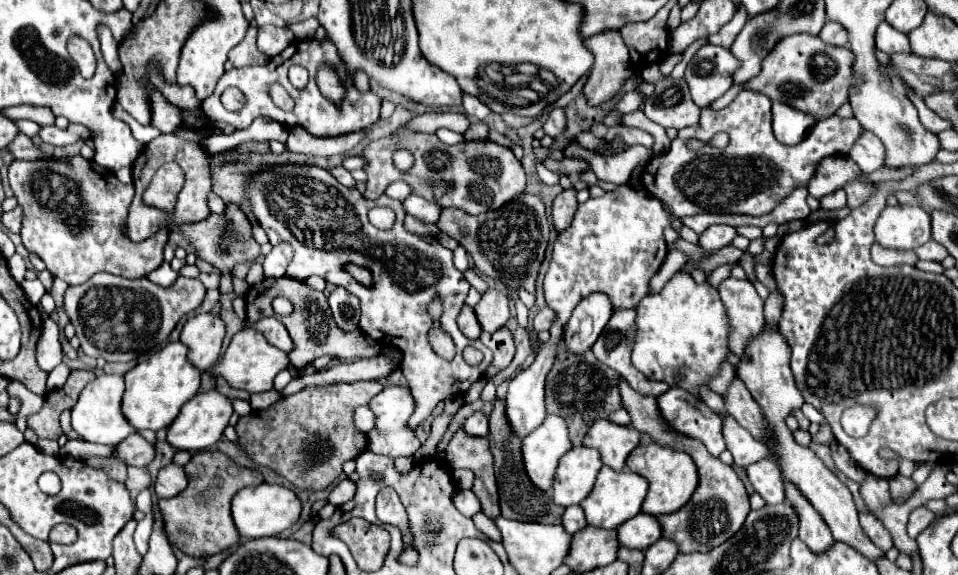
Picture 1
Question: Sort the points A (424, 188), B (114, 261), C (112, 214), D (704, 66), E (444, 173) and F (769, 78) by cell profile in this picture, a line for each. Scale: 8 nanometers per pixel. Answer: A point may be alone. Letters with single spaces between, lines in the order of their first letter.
A E
B C
D
F

